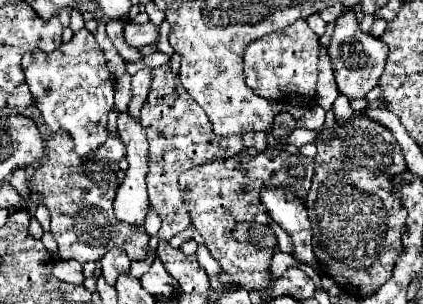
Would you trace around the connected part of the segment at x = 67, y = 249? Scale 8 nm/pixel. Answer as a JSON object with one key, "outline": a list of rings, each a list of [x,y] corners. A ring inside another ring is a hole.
{"outline":[[[55,132],[45,144],[45,152],[47,158],[41,160],[41,168],[31,178],[29,190],[39,194],[39,202],[49,210],[51,234],[59,244],[59,256],[63,260],[85,264],[101,260],[113,246],[117,246],[123,248],[131,260],[143,260],[149,234],[143,228],[117,222],[113,214],[113,198],[119,186],[119,160],[125,156],[121,138],[109,136],[107,144],[89,154],[89,158],[79,158],[69,134]]]}

